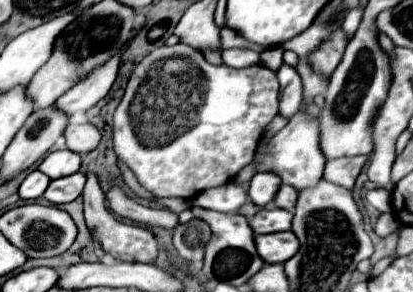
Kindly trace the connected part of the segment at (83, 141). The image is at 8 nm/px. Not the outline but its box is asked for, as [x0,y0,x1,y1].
[64,124,102,154]

